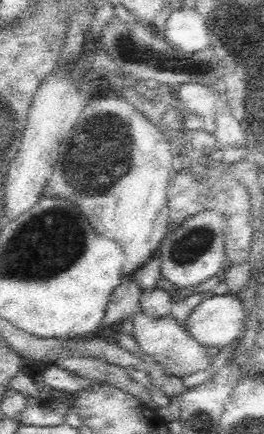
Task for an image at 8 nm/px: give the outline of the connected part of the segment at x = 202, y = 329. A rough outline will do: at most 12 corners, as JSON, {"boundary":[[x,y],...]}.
{"boundary":[[204,297],[183,323],[205,347],[234,344],[246,326],[237,297]]}

